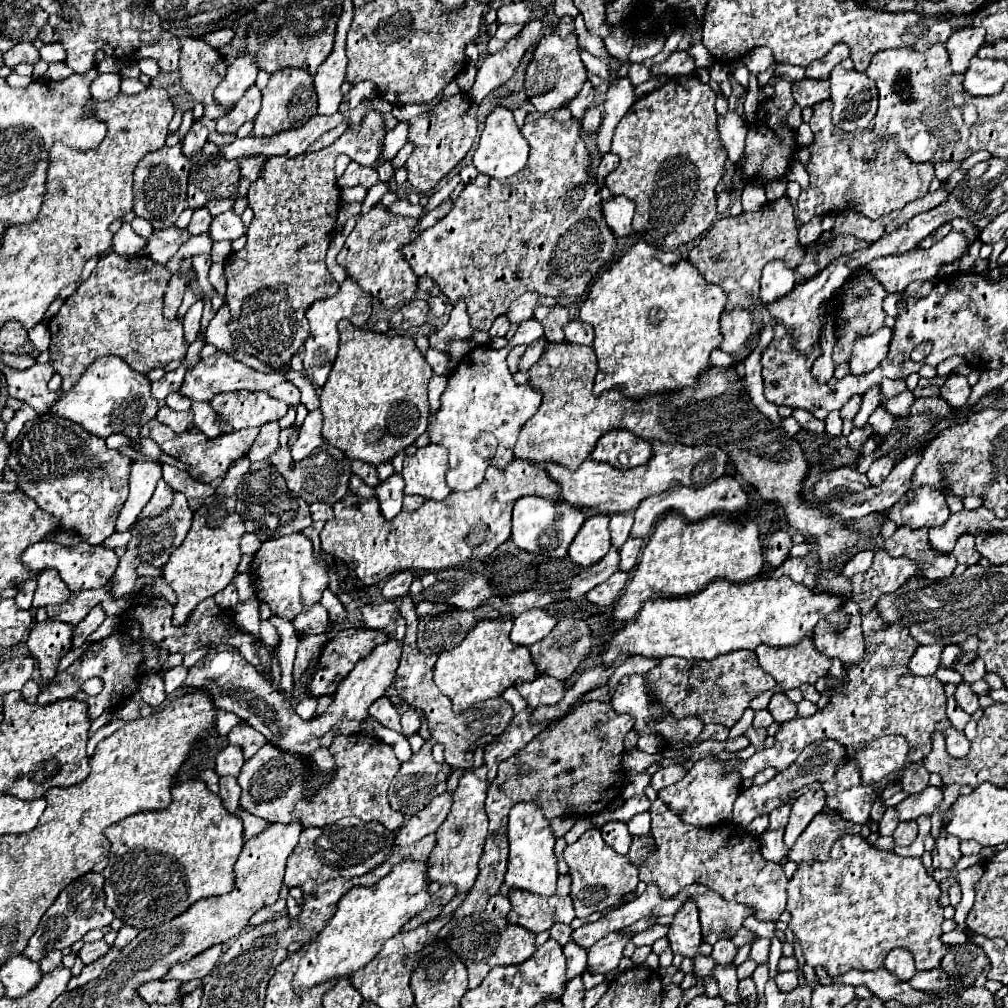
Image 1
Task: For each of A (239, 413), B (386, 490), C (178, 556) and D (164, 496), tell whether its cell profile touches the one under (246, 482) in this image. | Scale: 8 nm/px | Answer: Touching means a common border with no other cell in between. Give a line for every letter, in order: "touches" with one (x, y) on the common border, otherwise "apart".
A: apart
B: apart
C: touches (239, 514)
D: apart

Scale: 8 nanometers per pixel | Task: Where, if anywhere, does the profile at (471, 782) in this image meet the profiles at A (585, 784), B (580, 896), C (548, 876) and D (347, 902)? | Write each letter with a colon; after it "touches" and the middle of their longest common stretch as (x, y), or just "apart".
A: touches (485, 839)
B: apart
C: apart
D: touches (427, 871)

